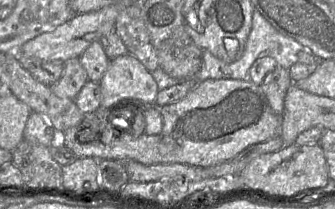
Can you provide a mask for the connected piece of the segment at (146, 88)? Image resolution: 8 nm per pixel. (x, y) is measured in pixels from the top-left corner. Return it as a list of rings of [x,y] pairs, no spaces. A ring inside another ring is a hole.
[[[129,53],[110,61],[99,84],[101,109],[111,108],[108,120],[112,119],[115,123],[115,116],[129,106],[125,104],[126,100],[138,100],[139,106],[142,103],[154,103],[159,92],[152,74]],[[118,106],[120,109],[114,111]]]

